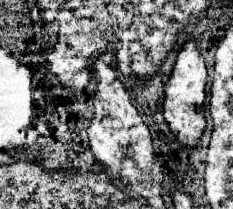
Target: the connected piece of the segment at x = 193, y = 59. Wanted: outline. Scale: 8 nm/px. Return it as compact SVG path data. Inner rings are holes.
M190 41L178 53L174 71L166 83L166 99L164 99L164 119L176 139L186 147L192 149L200 143L200 137L206 129L204 117L204 99L206 99L206 65L200 55L196 41Z

